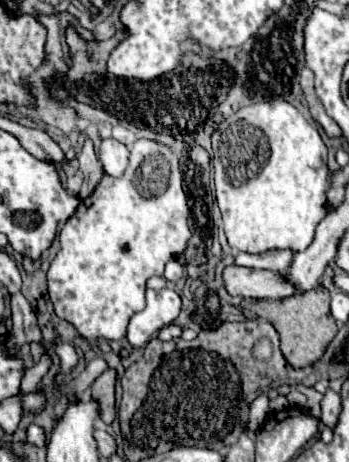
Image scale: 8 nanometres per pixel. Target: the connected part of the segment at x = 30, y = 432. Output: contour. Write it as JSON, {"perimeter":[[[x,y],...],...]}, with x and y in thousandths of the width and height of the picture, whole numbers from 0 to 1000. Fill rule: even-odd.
{"perimeter":[[[86,918],[86,922],[74,926],[74,948],[80,948],[80,957],[92,957],[92,961],[103,961],[103,965],[126,965],[126,957],[132,957],[126,931],[120,931],[115,922],[103,922],[103,918]]]}

